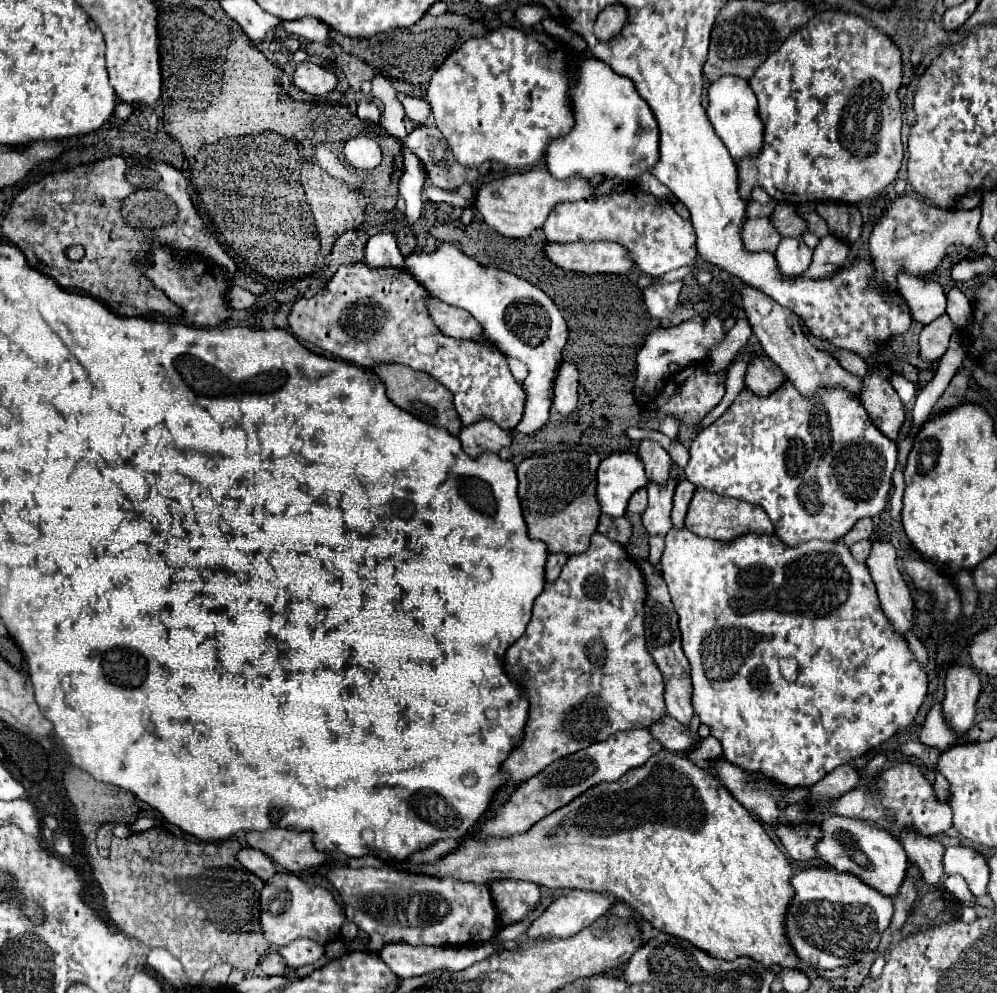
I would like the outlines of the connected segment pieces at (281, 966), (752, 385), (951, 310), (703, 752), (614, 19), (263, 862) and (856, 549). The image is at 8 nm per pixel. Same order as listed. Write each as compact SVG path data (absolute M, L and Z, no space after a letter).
M269 953L261 961L261 971L263 971L265 977L273 977L273 975L285 975L285 973L289 973L289 967L283 963L283 957L279 953Z
M757 355L751 361L751 365L747 369L747 377L745 377L745 385L759 397L771 395L785 381L787 381L787 377L779 369L779 365L773 363L771 359L767 359L765 355Z
M957 287L947 295L946 313L957 328L963 328L972 322L971 302Z
M709 735L707 739L701 741L701 747L697 751L697 761L705 761L705 759L713 759L713 757L721 755L721 745L717 743L717 739L713 735Z
M611 5L611 7L605 7L597 21L595 21L595 35L597 39L603 39L603 41L611 41L619 29L625 27L629 19L629 11L627 7L621 7L621 5Z
M245 847L237 853L237 859L241 861L241 865L249 871L253 871L259 879L267 881L271 879L277 871L275 871L275 863L271 863L271 859L267 859L267 855L263 855L259 849L253 847Z
M859 541L859 543L855 543L849 551L851 551L851 555L853 555L857 561L865 563L867 557L869 557L869 553L871 553L871 541Z

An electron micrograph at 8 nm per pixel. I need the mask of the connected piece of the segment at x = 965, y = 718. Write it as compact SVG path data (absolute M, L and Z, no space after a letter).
M951 667L945 679L945 699L943 699L943 717L947 727L953 727L957 739L955 743L965 743L967 741L967 733L971 731L973 723L975 723L975 705L981 693L981 681L975 669L971 667Z

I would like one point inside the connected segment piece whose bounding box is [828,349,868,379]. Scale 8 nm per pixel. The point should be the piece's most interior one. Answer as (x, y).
(853, 363)

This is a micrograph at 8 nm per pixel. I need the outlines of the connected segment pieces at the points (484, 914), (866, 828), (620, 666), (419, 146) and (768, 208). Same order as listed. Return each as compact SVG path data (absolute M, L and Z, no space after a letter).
M395 865L379 869L339 867L331 869L327 877L345 903L347 919L369 935L371 951L379 951L385 943L397 941L435 947L467 945L471 941L485 943L499 933L497 909L487 885L461 883L451 877L439 879L433 875L419 875Z
M829 815L821 823L821 831L821 839L815 843L817 859L837 871L849 871L857 875L871 887L877 887L877 891L883 895L897 895L907 871L907 855L901 843L889 831L871 827L871 823L863 823L863 819L843 819L843 815Z
M595 533L589 549L571 555L559 579L547 585L535 599L527 631L505 653L505 673L529 699L529 719L523 741L499 767L499 771L509 777L507 785L521 783L531 775L537 775L555 759L609 739L617 731L649 727L667 713L663 701L663 675L659 675L659 667L655 667L655 659L651 659L651 653L647 651L643 611L643 601L647 599L645 589L645 575L627 555L625 547Z
M433 123L415 127L403 143L421 159L431 185L457 191L467 183L467 169L455 161L447 141Z
M751 201L747 205L747 219L749 217L769 217L773 207L775 207L775 201L771 201L771 205L759 205L757 201Z

